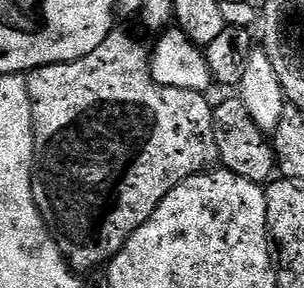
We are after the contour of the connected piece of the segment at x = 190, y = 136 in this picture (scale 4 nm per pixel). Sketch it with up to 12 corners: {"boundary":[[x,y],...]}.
{"boundary":[[115,28],[25,75],[32,196],[75,272],[218,162],[205,93]]}

